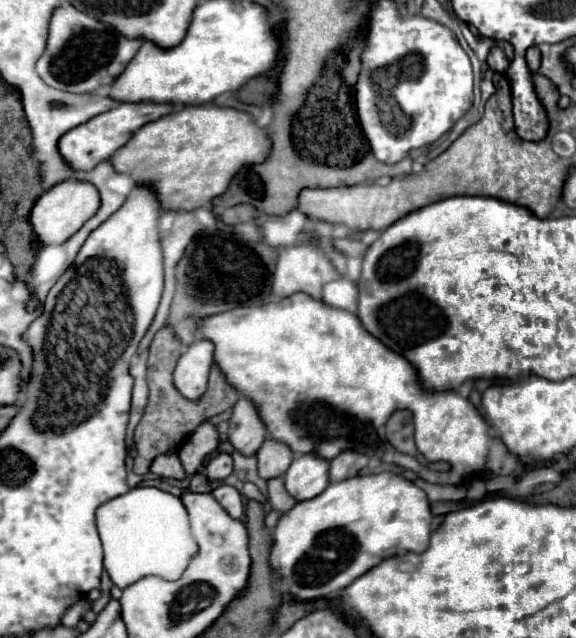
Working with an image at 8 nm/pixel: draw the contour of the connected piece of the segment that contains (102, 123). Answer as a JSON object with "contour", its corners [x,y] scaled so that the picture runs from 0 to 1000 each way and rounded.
{"contour":[[[238,160],[238,163],[203,163],[200,169],[179,176],[179,179],[168,179],[161,182],[158,188],[151,188],[148,194],[113,207],[106,216],[102,216],[102,238],[106,238],[106,248],[130,266],[161,266],[168,257],[182,254],[193,248],[193,241],[200,235],[207,235],[234,204],[241,204],[248,194],[255,191],[266,191],[266,188],[276,188],[280,182],[300,176],[300,163],[248,163],[248,160]]]}

